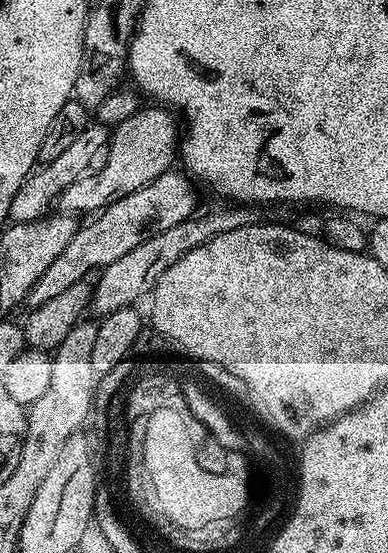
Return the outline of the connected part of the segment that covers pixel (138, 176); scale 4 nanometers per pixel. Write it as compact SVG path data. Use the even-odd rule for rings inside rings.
M152 108L156 109L140 109L130 114L125 121L117 123L116 130L111 130L106 167L102 167L102 171L93 177L78 179L78 183L66 187L58 202L65 214L95 214L107 205L113 205L118 199L146 187L146 183L154 183L158 175L173 168L172 160L175 162L178 157L178 125L176 129L176 121L172 118L175 116L165 108Z

